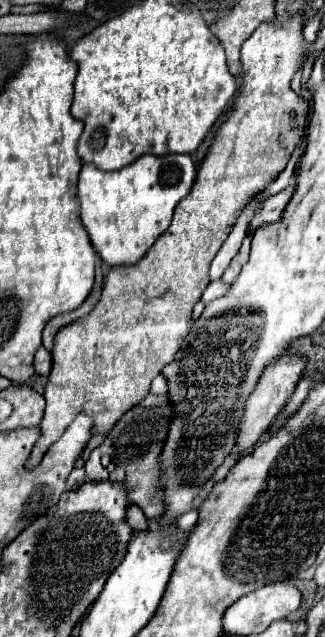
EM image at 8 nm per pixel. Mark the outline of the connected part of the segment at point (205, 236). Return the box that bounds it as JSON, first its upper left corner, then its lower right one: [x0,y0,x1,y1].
[31,16,309,468]

